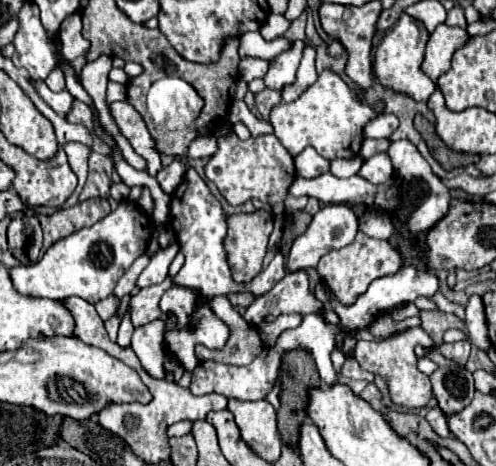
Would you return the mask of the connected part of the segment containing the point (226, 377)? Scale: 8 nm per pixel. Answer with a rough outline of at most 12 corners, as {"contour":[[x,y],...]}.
{"contour":[[264,351],[246,367],[202,361],[194,395],[258,401],[280,375],[282,353]]}

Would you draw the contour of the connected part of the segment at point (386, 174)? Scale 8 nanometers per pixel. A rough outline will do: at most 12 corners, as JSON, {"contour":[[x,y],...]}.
{"contour":[[386,153],[366,159],[360,169],[364,179],[386,183],[394,167]]}

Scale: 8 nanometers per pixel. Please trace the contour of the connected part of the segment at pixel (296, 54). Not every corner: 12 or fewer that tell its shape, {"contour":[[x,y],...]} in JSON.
{"contour":[[304,43],[272,59],[264,77],[268,89],[282,91],[296,81]]}

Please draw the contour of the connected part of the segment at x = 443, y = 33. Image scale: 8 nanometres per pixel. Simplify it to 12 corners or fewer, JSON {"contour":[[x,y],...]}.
{"contour":[[438,25],[422,69],[438,79],[468,41],[462,27]]}

